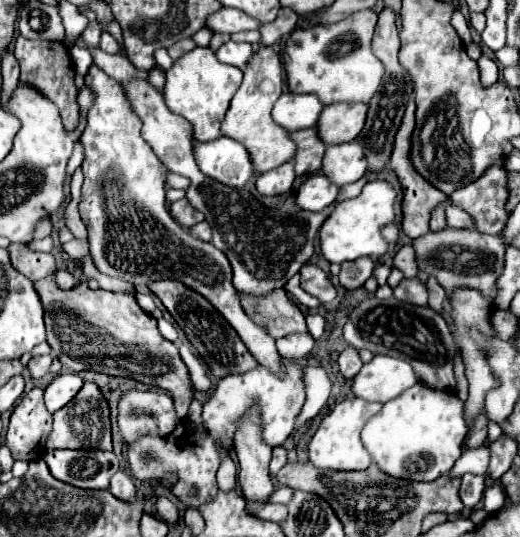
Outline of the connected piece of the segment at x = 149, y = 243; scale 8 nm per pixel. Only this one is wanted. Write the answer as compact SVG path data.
M91 64L85 84L95 90L95 102L81 136L85 148L85 160L81 164L85 182L79 212L89 230L91 258L97 270L135 286L165 278L185 282L225 316L259 364L265 364L271 370L281 370L275 340L257 324L249 322L249 316L239 302L239 294L233 290L231 266L225 254L213 248L211 242L193 238L171 218L165 198L167 168L141 138L141 120L133 114L125 88L109 78L97 64Z

